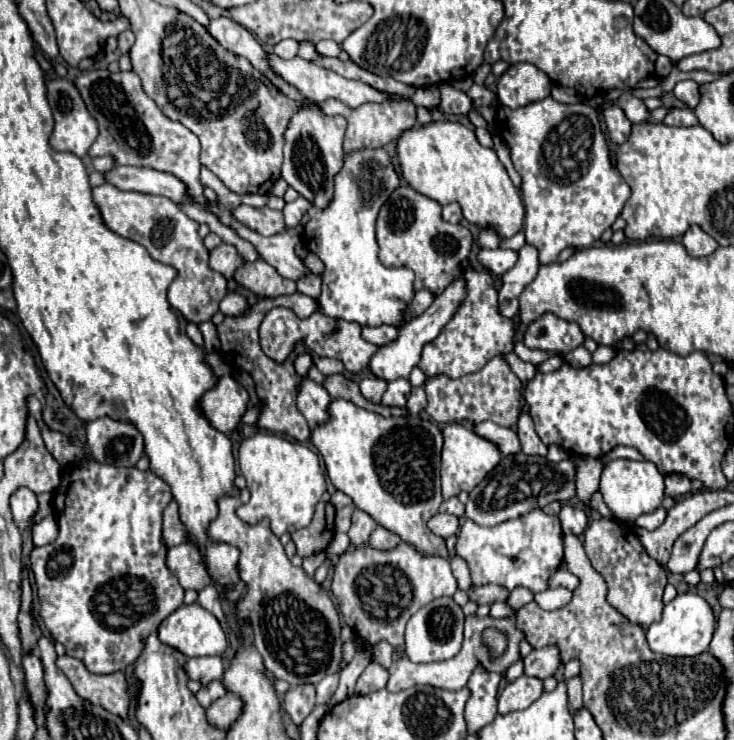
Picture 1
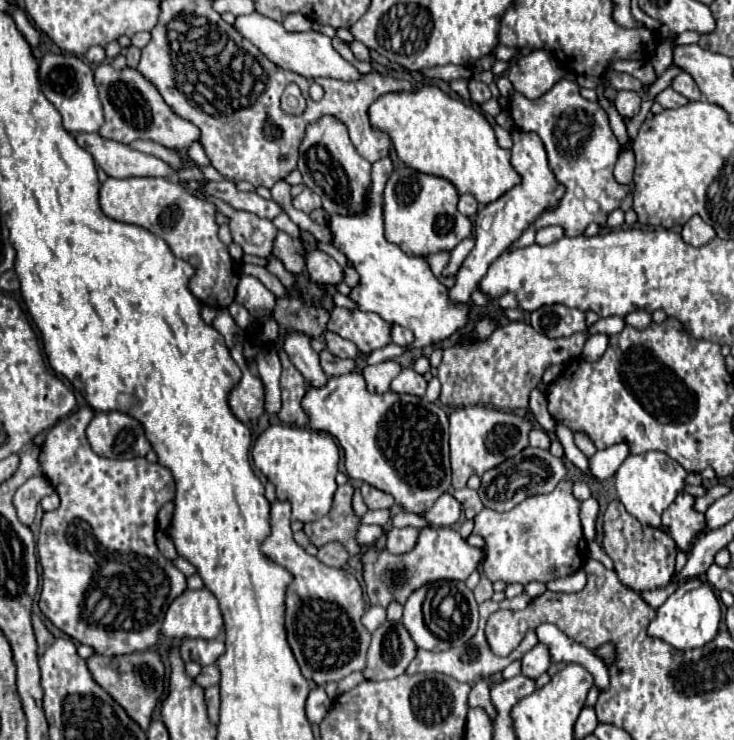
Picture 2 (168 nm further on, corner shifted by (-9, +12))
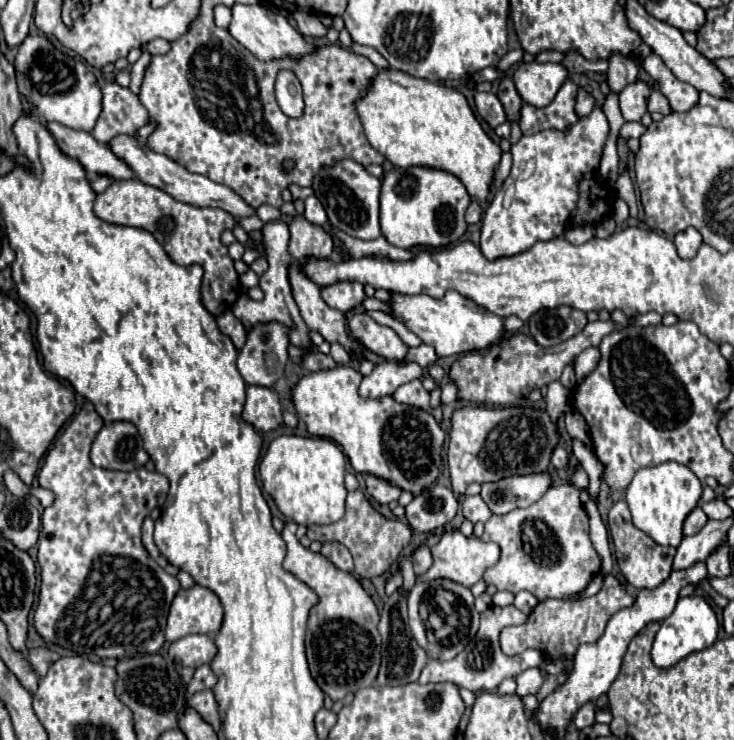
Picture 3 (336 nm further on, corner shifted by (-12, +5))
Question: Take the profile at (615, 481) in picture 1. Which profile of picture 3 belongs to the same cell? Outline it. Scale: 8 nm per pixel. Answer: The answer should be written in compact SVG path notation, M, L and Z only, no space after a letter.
M668 461L656 467L640 469L626 489L626 503L630 507L634 525L650 535L658 545L678 547L682 541L682 521L698 505L702 485L698 477L684 465Z

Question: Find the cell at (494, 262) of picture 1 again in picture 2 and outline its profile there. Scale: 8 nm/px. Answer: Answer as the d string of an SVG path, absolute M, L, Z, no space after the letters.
M559 80L547 94L537 100L529 100L515 92L509 108L515 126L525 132L537 132L545 144L549 166L555 178L567 188L555 210L547 210L539 220L529 226L523 236L509 248L525 248L535 244L535 232L545 226L561 226L567 236L579 236L591 222L605 226L609 212L621 206L621 200L631 192L629 186L621 186L613 178L613 168L619 156L619 142L609 126L609 118L599 102L589 102L579 94L579 86L569 80Z

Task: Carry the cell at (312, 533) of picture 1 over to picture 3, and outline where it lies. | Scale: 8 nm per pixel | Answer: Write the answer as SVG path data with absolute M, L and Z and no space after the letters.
M356 489L346 497L346 515L332 525L310 525L308 537L310 541L320 541L320 543L326 543L326 541L342 543L354 557L356 573L360 577L374 577L374 575L386 573L392 567L400 551L410 543L412 531L408 525L404 525L398 519L382 517L378 511L374 511L366 495L360 489Z

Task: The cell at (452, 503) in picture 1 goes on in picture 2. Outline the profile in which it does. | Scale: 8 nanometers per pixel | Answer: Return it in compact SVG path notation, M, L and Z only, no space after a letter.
M461 488L461 490L455 490L455 492L453 492L453 496L461 502L465 518L475 518L475 516L483 510L483 504L481 504L481 500L479 500L477 490Z

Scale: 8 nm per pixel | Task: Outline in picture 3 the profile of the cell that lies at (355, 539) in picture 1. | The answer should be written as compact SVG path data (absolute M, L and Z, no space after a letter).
M366 475L366 493L378 503L378 505L388 505L392 501L396 501L400 497L400 489L398 487L392 487L388 485L386 481L378 479L378 477L372 477L372 475Z

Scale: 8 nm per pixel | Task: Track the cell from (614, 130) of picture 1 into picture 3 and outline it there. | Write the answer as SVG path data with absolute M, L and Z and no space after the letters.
M640 81L626 85L620 91L620 95L618 95L620 111L626 121L640 121L642 119L642 115L646 113L648 95L650 95L650 85L640 83Z

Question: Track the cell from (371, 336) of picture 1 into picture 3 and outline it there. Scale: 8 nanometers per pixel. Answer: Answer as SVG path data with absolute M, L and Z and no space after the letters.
M418 345L418 347L410 347L408 349L408 355L404 357L404 361L408 363L418 363L420 367L428 367L430 363L434 363L436 361L436 353L434 353L434 349L432 347L428 347L428 345Z

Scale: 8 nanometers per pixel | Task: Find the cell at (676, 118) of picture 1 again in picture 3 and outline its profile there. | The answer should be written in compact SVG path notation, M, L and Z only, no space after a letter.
M652 91L650 99L648 99L648 111L654 113L654 111L660 111L662 115L668 115L672 109L670 109L670 103L668 99L660 93L660 91Z

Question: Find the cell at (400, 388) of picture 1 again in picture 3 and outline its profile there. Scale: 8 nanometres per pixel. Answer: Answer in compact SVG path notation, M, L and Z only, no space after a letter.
M420 379L404 383L402 387L396 389L396 393L392 397L398 403L406 403L406 405L412 405L418 409L430 409L430 393L422 387Z

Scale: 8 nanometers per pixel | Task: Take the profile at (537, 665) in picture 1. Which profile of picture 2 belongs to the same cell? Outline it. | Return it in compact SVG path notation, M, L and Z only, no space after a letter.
M537 644L533 650L529 650L523 660L521 660L521 674L537 680L541 674L547 672L547 668L551 666L551 658L549 658L549 650L543 644Z

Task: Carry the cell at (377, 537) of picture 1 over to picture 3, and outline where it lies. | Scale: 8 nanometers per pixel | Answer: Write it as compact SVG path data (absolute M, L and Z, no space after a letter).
M418 545L412 551L412 561L414 561L414 573L424 573L432 565L432 555L426 545Z

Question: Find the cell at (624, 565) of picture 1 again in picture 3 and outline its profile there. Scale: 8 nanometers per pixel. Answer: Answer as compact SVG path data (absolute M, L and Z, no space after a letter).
M618 501L610 509L608 527L610 527L612 541L614 541L618 567L632 587L652 589L652 587L658 587L660 583L664 583L664 579L668 579L668 575L672 573L672 559L676 555L676 549L674 547L660 547L658 543L652 543L652 539L648 539L648 535L644 535L644 531L636 529L632 523L626 501Z

